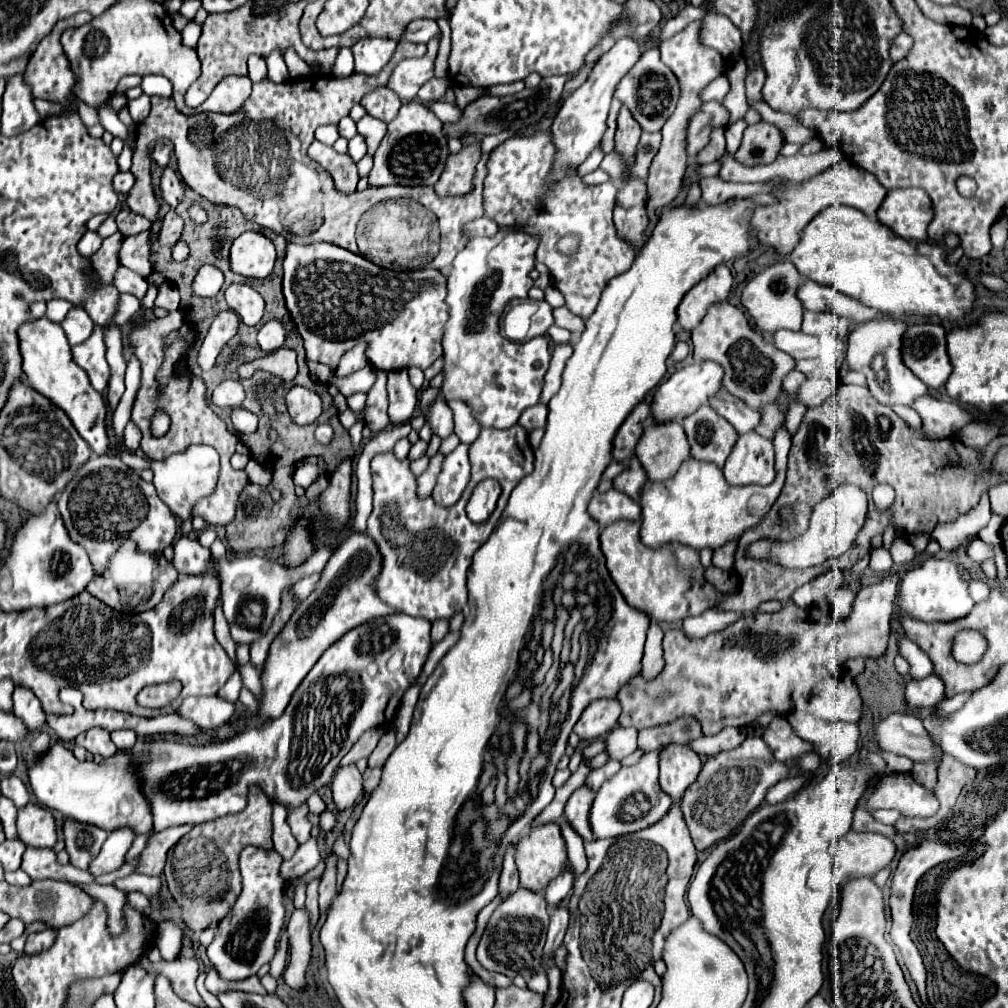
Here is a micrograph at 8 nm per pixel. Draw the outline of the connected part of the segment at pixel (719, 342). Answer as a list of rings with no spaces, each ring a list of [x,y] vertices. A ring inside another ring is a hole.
[[[720,301],[706,311],[704,321],[692,331],[694,359],[710,359],[724,367],[722,385],[734,397],[746,401],[748,407],[760,409],[770,403],[782,389],[782,379],[794,369],[794,359],[776,347],[768,345],[760,333],[756,333],[746,315],[730,301]]]

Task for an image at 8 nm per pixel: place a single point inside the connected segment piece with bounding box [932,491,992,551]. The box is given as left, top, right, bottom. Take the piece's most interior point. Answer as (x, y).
(958, 533)

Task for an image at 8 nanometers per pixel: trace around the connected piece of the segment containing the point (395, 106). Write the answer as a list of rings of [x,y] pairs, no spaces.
[[[388,87],[376,89],[374,93],[366,95],[366,99],[362,99],[360,103],[368,111],[368,115],[378,117],[384,123],[390,123],[398,115],[398,109],[402,107],[402,101]]]

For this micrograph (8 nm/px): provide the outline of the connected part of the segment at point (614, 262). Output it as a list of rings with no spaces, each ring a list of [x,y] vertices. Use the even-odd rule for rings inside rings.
[[[550,131],[542,135],[534,135],[534,137],[514,137],[502,143],[498,149],[494,149],[488,161],[488,177],[484,181],[484,211],[486,211],[486,217],[494,219],[500,227],[518,223],[526,231],[540,235],[536,261],[544,263],[550,269],[552,279],[556,279],[554,285],[560,289],[560,293],[566,299],[566,307],[574,315],[588,319],[600,301],[604,285],[618,273],[624,273],[626,269],[630,269],[634,261],[634,251],[630,251],[628,243],[616,237],[616,229],[612,223],[612,211],[616,207],[616,193],[618,193],[616,187],[610,181],[596,187],[586,187],[576,177],[576,173],[572,173],[568,179],[546,189],[544,181],[546,181],[548,169],[552,167],[552,159],[554,159],[554,145],[552,145]],[[564,235],[576,235],[580,239],[578,249],[574,253],[558,251],[556,245]]]

